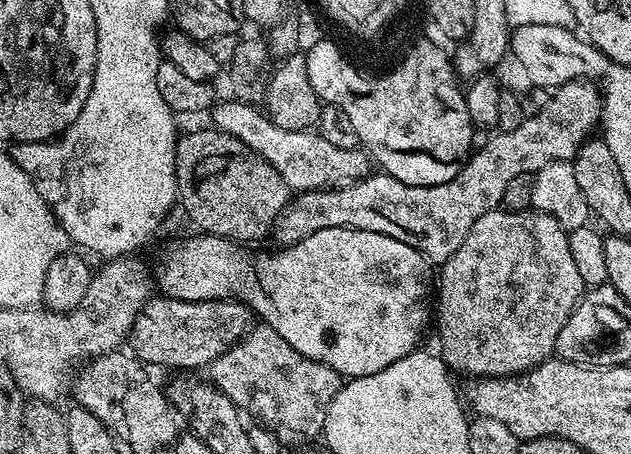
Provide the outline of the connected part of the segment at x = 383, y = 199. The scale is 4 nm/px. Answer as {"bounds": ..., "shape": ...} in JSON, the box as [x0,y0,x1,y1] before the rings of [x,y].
{"bounds":[276,80,601,262],"shape":[[[571,80],[549,95],[548,104],[542,106],[538,115],[525,116],[518,130],[492,134],[486,146],[475,149],[464,169],[450,178],[450,182],[438,186],[406,186],[406,182],[387,174],[369,174],[352,184],[299,193],[276,218],[277,245],[297,244],[302,238],[327,228],[357,228],[398,238],[398,242],[414,246],[429,261],[443,262],[462,246],[470,226],[482,214],[501,207],[502,194],[514,178],[527,172],[535,174],[550,162],[575,160],[595,133],[592,131],[595,128],[597,131],[601,124],[599,87],[586,80]]]}

